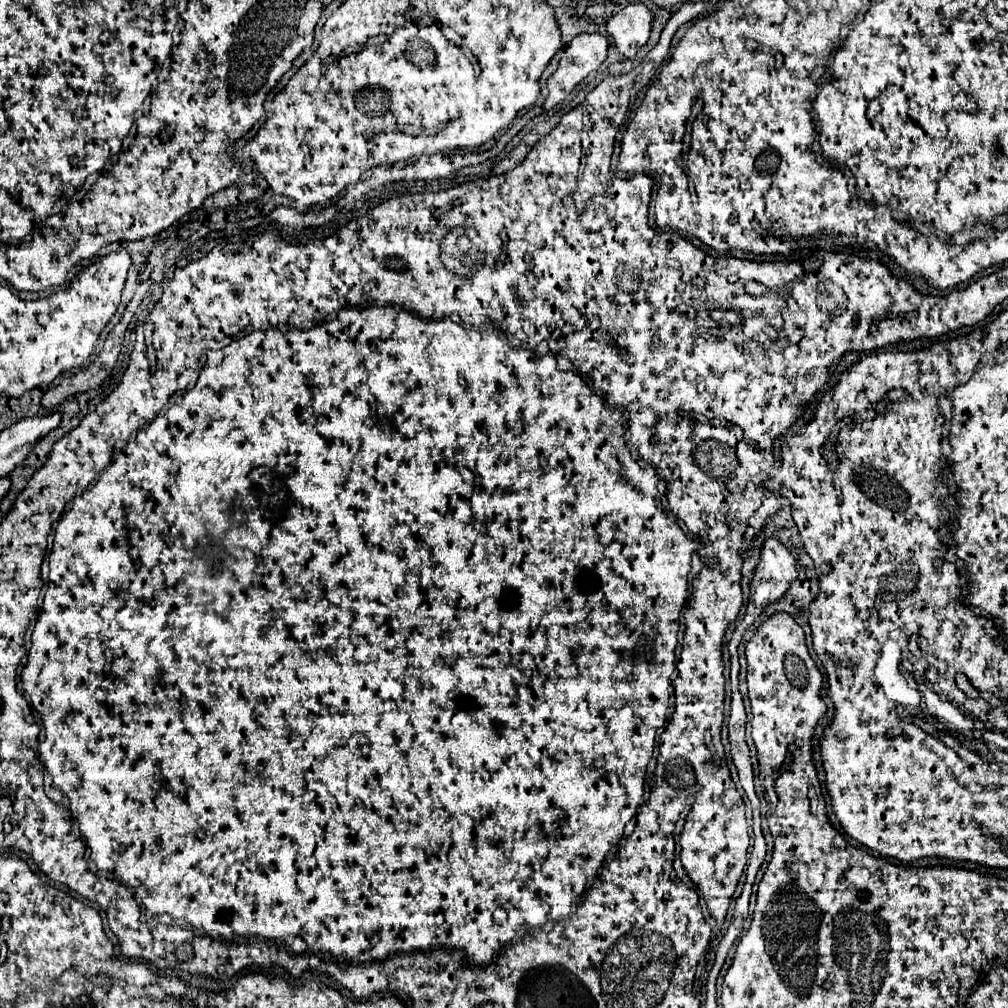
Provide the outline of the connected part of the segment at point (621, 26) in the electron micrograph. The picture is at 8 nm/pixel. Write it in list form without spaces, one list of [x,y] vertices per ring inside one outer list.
[[[629,4],[625,10],[611,16],[605,24],[607,34],[613,38],[619,54],[633,58],[639,48],[649,40],[653,12],[643,4]]]

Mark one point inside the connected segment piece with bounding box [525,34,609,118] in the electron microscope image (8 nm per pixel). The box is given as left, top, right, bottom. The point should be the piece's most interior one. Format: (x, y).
(586, 53)

